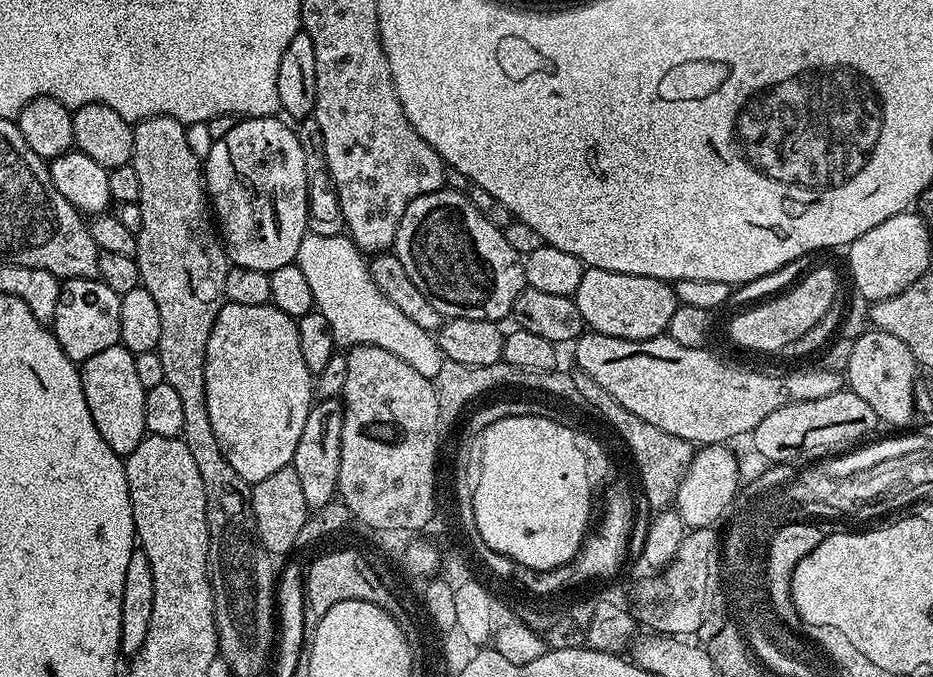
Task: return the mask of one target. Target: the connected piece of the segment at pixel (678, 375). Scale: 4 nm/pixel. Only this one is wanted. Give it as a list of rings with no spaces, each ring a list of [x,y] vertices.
[[[585,331],[574,341],[576,365],[579,371],[590,374],[602,390],[606,390],[630,414],[638,414],[650,426],[666,430],[666,434],[678,434],[693,446],[705,444],[727,445],[736,435],[752,432],[766,418],[787,404],[810,402],[814,398],[830,398],[830,394],[841,391],[842,376],[832,368],[804,368],[801,372],[788,372],[785,376],[771,376],[768,372],[751,372],[748,368],[735,368],[723,364],[716,356],[708,353],[707,347],[687,348],[678,346],[667,334],[649,340],[623,340],[617,336],[607,336],[601,332]]]

